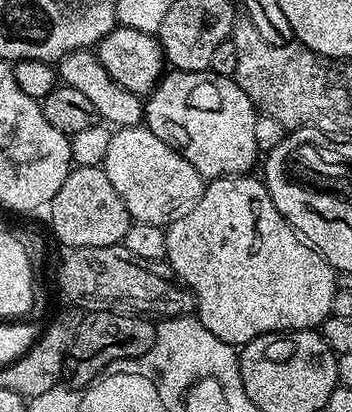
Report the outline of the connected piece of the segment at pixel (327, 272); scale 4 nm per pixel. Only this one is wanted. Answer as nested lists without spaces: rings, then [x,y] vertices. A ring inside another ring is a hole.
[[[259,176],[211,178],[204,186],[202,199],[198,199],[198,207],[194,207],[190,215],[182,215],[182,219],[167,226],[166,251],[172,272],[194,298],[195,316],[210,335],[218,335],[218,339],[227,345],[242,347],[267,333],[316,329],[326,318],[333,316],[336,270],[289,225],[278,207],[274,207]]]

